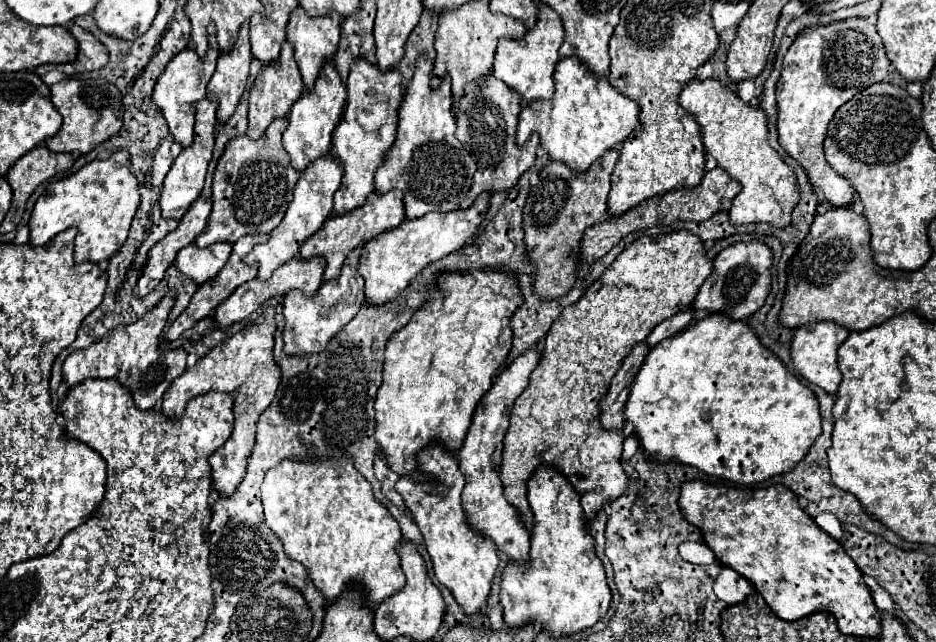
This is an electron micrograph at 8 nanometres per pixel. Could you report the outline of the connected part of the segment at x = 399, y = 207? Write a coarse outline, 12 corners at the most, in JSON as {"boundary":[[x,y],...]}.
{"boundary":[[400,190],[334,214],[302,244],[300,258],[326,258],[334,280],[358,244],[400,226]]}

